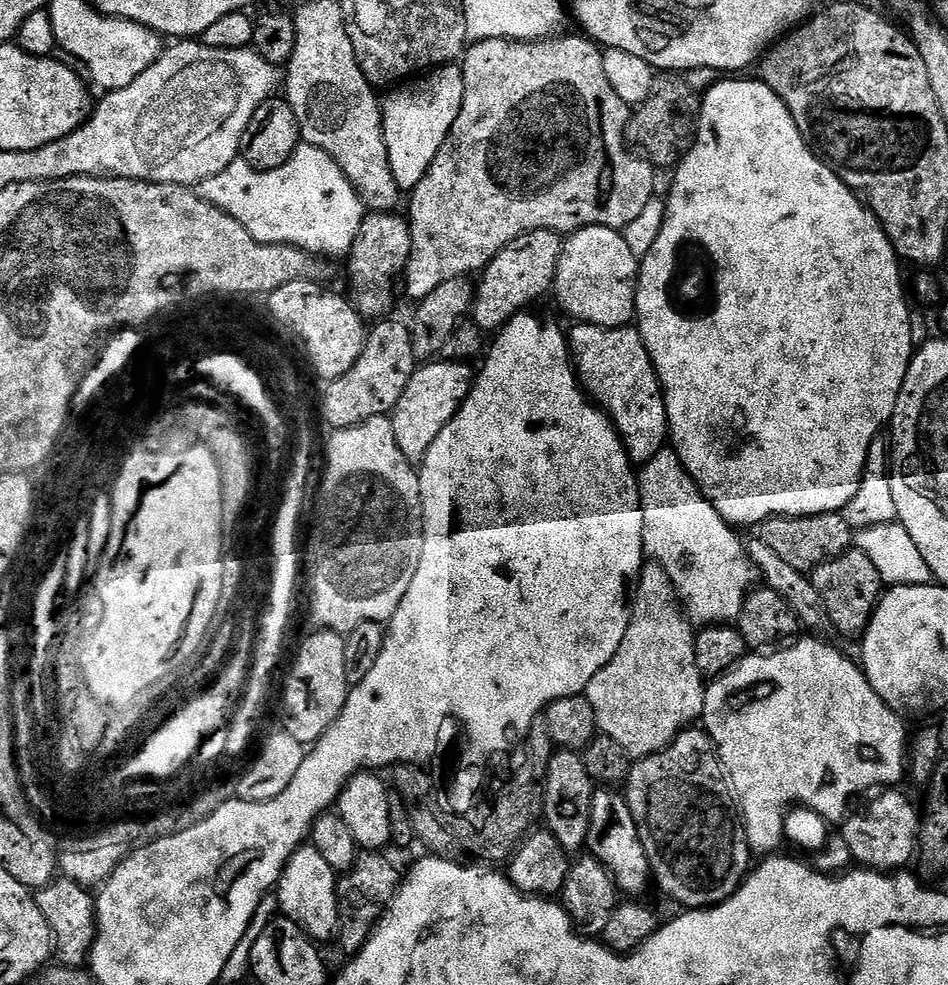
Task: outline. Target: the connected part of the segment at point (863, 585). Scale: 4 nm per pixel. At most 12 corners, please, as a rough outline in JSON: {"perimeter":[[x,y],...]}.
{"perimeter":[[866,554],[815,568],[828,624],[863,637],[882,595]]}

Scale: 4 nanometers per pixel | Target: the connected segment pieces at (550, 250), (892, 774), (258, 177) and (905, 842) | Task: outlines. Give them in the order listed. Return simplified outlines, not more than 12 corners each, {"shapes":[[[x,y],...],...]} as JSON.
{"shapes":[[[530,230],[488,263],[471,319],[495,333],[551,293],[561,233]],[[824,640],[704,690],[748,846],[904,776],[904,724]],[[321,148],[194,191],[263,244],[352,248],[366,205]],[[884,790],[842,833],[853,861],[892,874],[909,867],[921,813]]]}

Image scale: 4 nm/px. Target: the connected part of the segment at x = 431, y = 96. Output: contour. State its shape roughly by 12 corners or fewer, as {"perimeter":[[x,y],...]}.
{"perimeter":[[445,64],[383,97],[394,182],[422,182],[462,110]]}

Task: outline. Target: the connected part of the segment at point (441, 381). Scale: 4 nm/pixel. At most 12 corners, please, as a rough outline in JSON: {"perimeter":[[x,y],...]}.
{"perimeter":[[471,363],[417,367],[390,413],[398,446],[423,461],[474,383]]}

